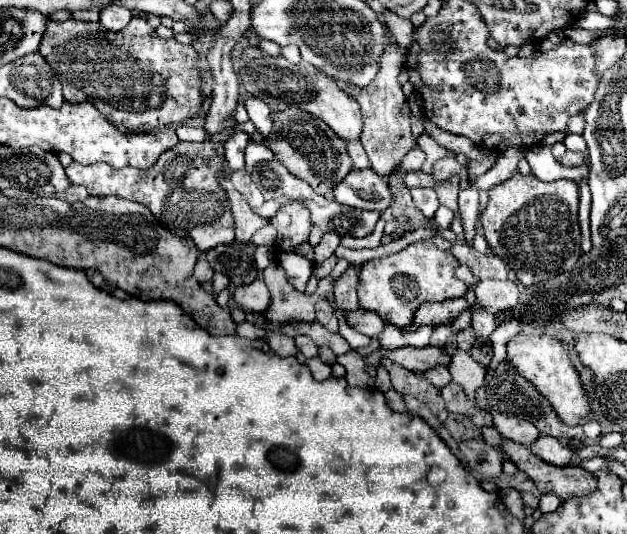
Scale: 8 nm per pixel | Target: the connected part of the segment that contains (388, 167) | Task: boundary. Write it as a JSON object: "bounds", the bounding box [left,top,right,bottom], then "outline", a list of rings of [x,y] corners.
{"bounds":[356,29,416,177],"outline":[[[388,29],[386,33],[388,37],[388,45],[378,61],[378,73],[374,77],[374,81],[362,89],[356,97],[360,109],[362,109],[362,117],[364,117],[364,129],[362,129],[362,145],[368,153],[368,159],[370,159],[370,169],[380,175],[380,177],[390,177],[396,167],[400,165],[402,157],[416,147],[416,141],[412,139],[412,133],[410,133],[410,107],[408,107],[408,101],[400,89],[400,83],[398,83],[398,75],[400,75],[400,69],[404,65],[404,59],[406,59],[406,49],[396,41],[396,35]]]}

